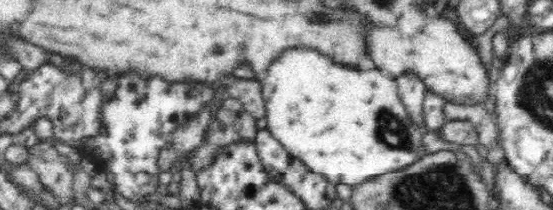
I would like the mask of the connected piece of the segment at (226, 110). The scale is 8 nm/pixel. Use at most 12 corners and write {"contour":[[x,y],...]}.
{"contour":[[223,99],[208,141],[188,158],[191,168],[205,166],[215,147],[251,139],[258,132],[246,106]]}

